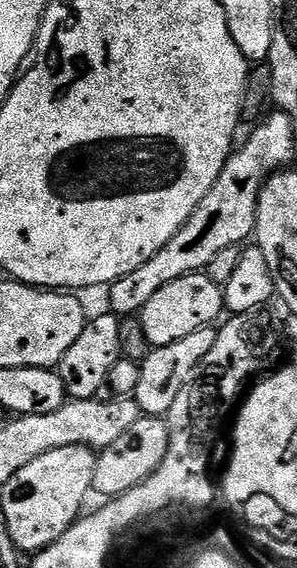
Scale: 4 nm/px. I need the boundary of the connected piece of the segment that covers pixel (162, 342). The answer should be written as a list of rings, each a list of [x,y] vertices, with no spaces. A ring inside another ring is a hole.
[[[198,272],[179,276],[179,280],[171,280],[171,284],[159,288],[159,292],[155,292],[155,296],[151,296],[151,300],[147,300],[147,304],[141,310],[139,317],[143,324],[143,332],[147,332],[150,347],[155,347],[175,344],[175,340],[183,340],[183,336],[191,336],[191,332],[195,332],[199,328],[213,326],[216,323],[216,318],[223,314],[224,310],[224,289],[219,284],[215,284],[215,280],[211,280],[208,273]]]

